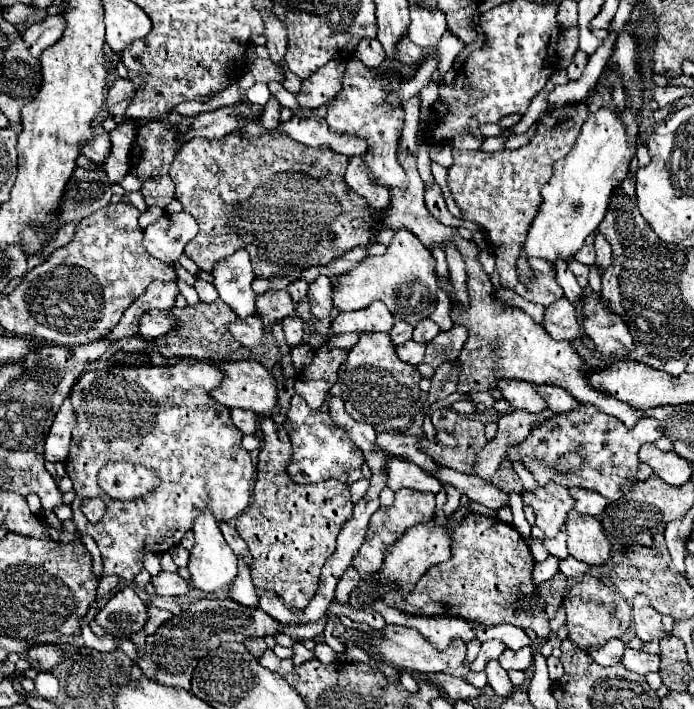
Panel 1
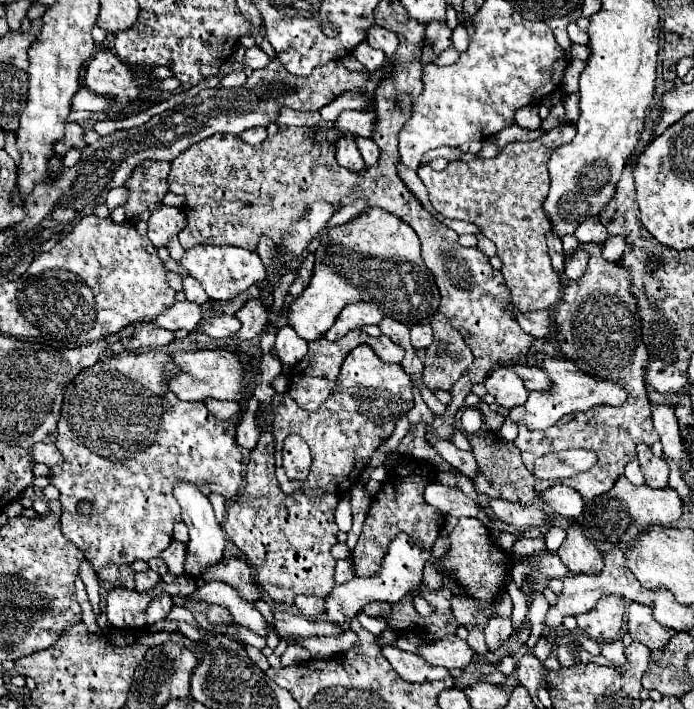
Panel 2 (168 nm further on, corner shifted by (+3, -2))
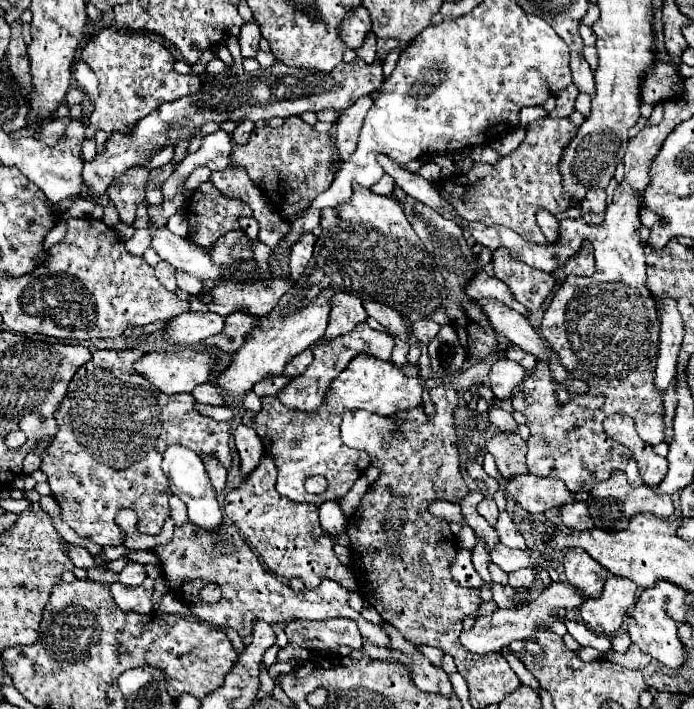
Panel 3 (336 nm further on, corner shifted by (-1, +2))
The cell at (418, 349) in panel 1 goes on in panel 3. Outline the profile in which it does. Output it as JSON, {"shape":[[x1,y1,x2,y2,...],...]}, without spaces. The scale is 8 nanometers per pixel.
{"shape":[[366,322,358,324,352,332,348,334,342,334,338,336,336,340,326,340,326,338,320,338,318,342,314,342,314,346,310,346,312,352,314,352,314,360,312,364,306,368,304,374,300,374,298,378,292,378,290,384,278,394,280,402,284,406,290,406,290,408,296,408,296,410,304,410,304,412,312,412,316,410,324,400,326,400,326,392,332,384,332,380,348,366,348,362,358,356,358,354,372,354,376,358,382,358,382,360,390,360,392,358,392,350,394,350,394,338,386,332,378,332,378,330,372,330]]}

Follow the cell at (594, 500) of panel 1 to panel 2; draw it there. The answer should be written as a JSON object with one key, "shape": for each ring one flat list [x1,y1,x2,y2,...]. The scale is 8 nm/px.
{"shape":[[554,484,554,486,550,486,548,490,540,492,538,496,540,496,540,500,542,500,544,504,548,504,554,512,558,512,560,516,572,518,572,520,574,520,576,516,580,516,582,510,584,510,584,500,582,500,582,496,580,496,576,490,566,488,564,484]]}

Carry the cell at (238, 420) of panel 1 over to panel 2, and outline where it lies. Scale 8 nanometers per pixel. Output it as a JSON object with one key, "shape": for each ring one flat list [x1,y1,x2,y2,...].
{"shape":[[206,398,204,400,206,408,220,420,230,420,232,416,236,416,240,412,240,404,238,402,230,402,230,400,216,400,216,398]]}

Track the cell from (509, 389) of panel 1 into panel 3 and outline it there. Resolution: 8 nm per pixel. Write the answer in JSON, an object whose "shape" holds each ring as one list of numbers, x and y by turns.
{"shape":[[496,360,490,368,490,388,498,400,510,400,518,384,526,378,526,370,514,360]]}

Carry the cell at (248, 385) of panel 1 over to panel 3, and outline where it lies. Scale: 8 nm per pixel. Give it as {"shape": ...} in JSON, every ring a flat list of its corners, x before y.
{"shape":[[170,350,170,352,150,352,142,360,134,364,136,372,150,378,150,382,162,390,164,394,180,394,180,392,192,392,194,386,210,382,210,372,216,366,216,356,206,350]]}

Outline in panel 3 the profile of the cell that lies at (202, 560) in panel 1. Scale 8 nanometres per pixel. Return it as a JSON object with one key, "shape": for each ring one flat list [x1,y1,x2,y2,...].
{"shape":[[168,446,164,452,164,460,162,460,162,470,170,480,170,490,172,494,176,494,188,508,188,520,194,522,196,526,200,526,202,530,214,532,222,526,222,512,216,500,216,492,210,484,208,472,204,468,204,462,200,460,200,456,196,456,192,450,184,448,184,446]]}

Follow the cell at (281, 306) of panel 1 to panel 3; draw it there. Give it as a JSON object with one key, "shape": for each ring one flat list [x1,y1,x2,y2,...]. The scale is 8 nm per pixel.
{"shape":[[238,310,226,318,226,326,222,334,208,338,204,344,218,346,226,352,236,352,242,346,242,342,246,342,246,334,250,332,250,326,254,326,254,314,246,314]]}

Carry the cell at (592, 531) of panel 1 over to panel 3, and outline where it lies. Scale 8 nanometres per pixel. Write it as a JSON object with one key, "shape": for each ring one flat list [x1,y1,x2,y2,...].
{"shape":[[570,548,564,554,564,574,566,580,580,588,588,598,598,598,608,572,582,548]]}

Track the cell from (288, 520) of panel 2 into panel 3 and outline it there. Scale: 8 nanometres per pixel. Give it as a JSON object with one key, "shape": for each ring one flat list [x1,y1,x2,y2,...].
{"shape":[[264,454,254,474,244,478,240,486,224,498,224,514,230,524,242,532,242,538,264,560,274,576,282,580,300,578,306,588,314,588,324,578,330,578,344,588,356,590,356,578,352,570,342,566,336,558,332,550,334,536,322,528,318,510,320,508,314,504,298,504,276,492,276,466,270,454]]}

